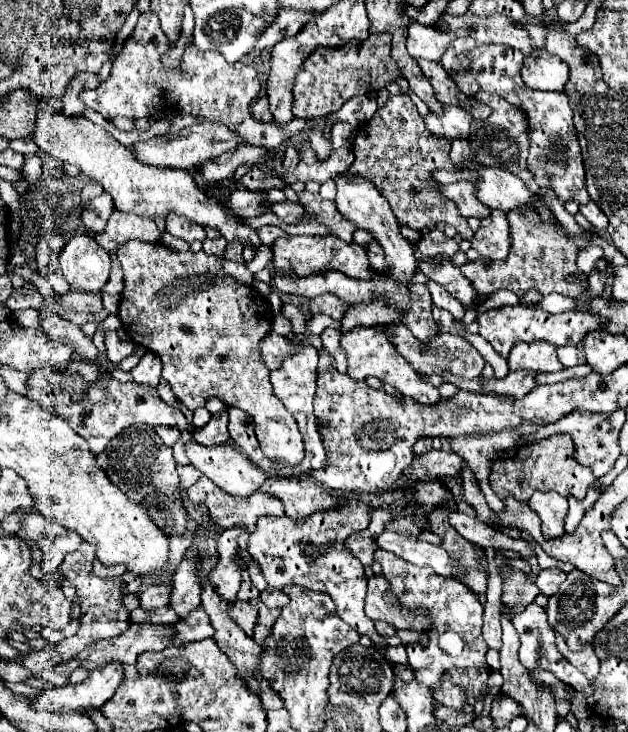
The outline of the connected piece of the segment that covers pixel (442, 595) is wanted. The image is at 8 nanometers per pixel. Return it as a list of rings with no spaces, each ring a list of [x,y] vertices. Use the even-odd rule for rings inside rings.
[[[377,550],[375,562],[383,566],[383,576],[391,582],[393,594],[405,608],[425,610],[426,607],[428,614],[433,616],[433,628],[427,630],[417,644],[407,646],[409,666],[415,668],[415,680],[431,686],[433,690],[443,670],[447,670],[453,682],[467,688],[467,694],[477,694],[475,698],[481,698],[489,688],[489,666],[485,662],[489,648],[481,638],[483,606],[479,604],[477,596],[457,578],[437,576],[429,566],[413,566],[411,562],[405,562],[387,550]]]

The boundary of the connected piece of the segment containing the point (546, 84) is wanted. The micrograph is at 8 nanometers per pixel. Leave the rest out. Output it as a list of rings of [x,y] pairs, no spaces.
[[[541,50],[537,58],[533,56],[525,58],[521,76],[523,76],[523,82],[533,90],[563,92],[565,82],[569,80],[569,68],[561,58],[551,56],[549,52]]]

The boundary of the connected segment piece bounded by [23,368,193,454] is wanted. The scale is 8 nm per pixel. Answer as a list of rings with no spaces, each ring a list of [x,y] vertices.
[[[33,370],[27,378],[27,388],[23,396],[37,400],[45,410],[51,414],[63,416],[73,428],[77,428],[77,434],[81,434],[87,442],[93,454],[103,452],[103,448],[123,430],[127,430],[133,424],[149,424],[149,426],[175,426],[181,430],[193,432],[191,426],[187,426],[185,416],[179,408],[167,406],[159,394],[157,388],[149,384],[137,384],[137,382],[119,382],[113,376],[97,378],[91,384],[85,384],[85,380],[79,374],[63,374],[61,370]]]

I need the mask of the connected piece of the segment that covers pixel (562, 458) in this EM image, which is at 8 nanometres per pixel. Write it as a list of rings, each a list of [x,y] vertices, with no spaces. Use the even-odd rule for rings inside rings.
[[[557,434],[557,436],[545,438],[545,440],[539,440],[527,448],[523,448],[515,458],[497,462],[491,468],[489,484],[501,500],[507,498],[507,494],[513,494],[513,498],[517,498],[519,502],[525,502],[525,494],[523,494],[525,488],[533,488],[533,490],[541,490],[541,492],[553,490],[565,498],[575,496],[577,500],[583,500],[587,494],[587,488],[593,486],[595,478],[589,468],[585,468],[577,460],[569,458],[569,454],[573,454],[573,440],[565,434]]]

